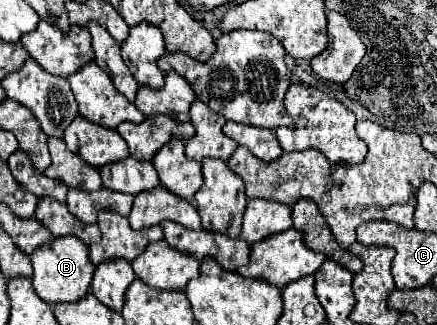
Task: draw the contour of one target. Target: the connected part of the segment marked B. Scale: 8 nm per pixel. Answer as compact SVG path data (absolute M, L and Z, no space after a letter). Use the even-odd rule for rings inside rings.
M61 236L55 238L51 244L43 244L35 250L35 254L31 254L31 262L33 262L33 288L39 294L39 298L43 298L49 304L57 304L57 302L75 302L79 298L83 298L89 292L91 286L91 278L95 272L95 264L89 258L89 248L87 244L83 244L83 240L75 238L75 236Z

